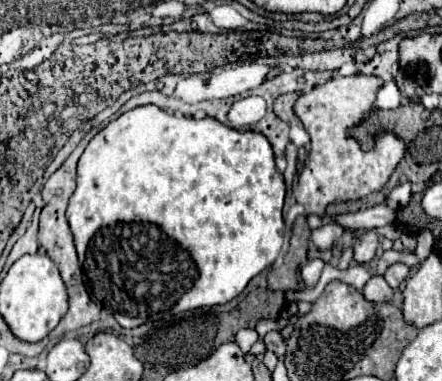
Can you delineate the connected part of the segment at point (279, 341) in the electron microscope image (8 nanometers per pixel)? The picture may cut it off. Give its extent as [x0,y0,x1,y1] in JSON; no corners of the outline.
[263,331,285,353]

